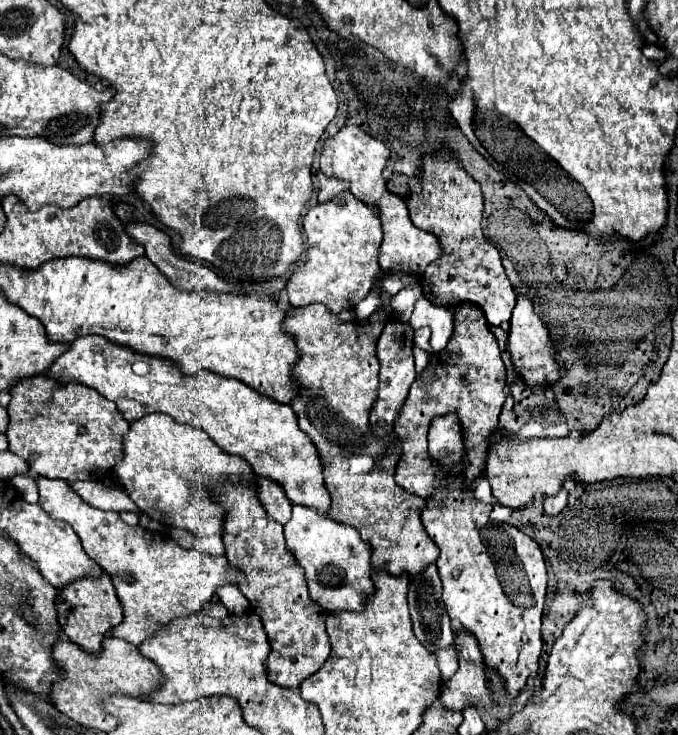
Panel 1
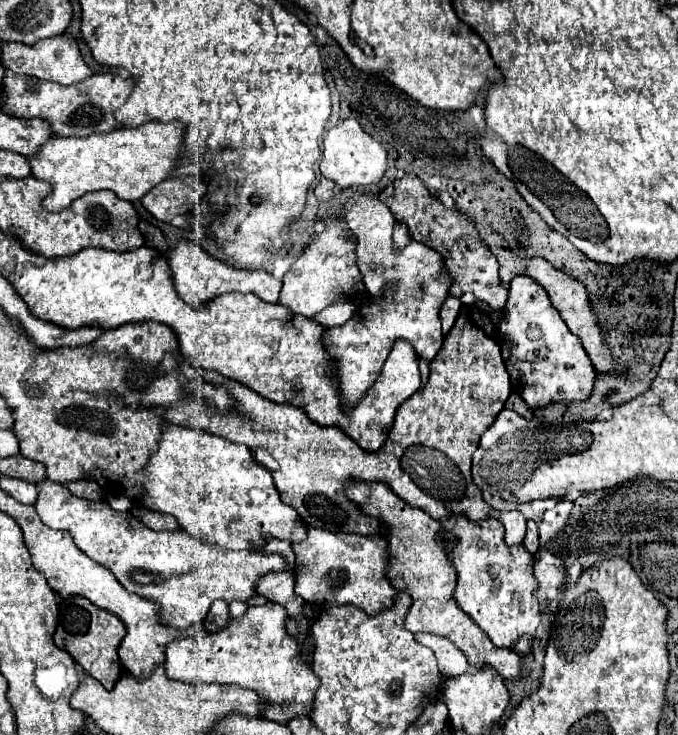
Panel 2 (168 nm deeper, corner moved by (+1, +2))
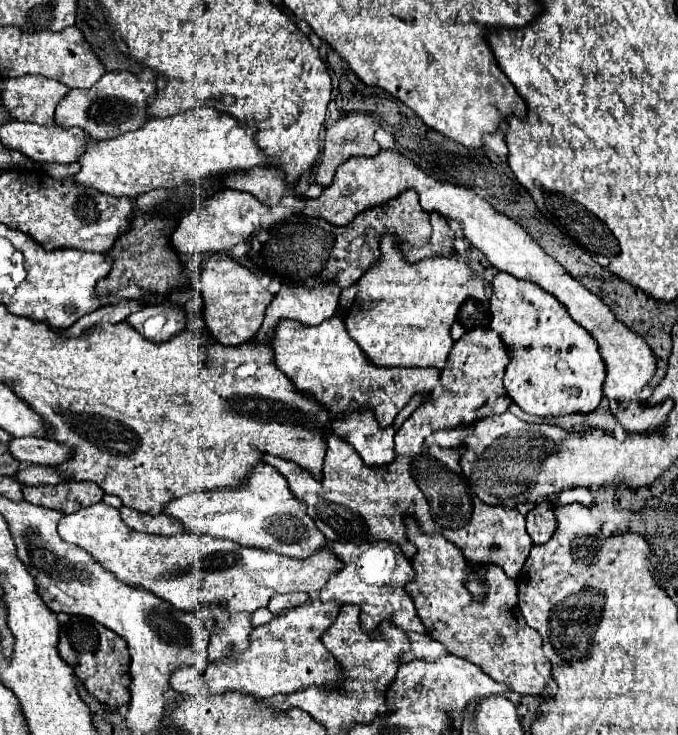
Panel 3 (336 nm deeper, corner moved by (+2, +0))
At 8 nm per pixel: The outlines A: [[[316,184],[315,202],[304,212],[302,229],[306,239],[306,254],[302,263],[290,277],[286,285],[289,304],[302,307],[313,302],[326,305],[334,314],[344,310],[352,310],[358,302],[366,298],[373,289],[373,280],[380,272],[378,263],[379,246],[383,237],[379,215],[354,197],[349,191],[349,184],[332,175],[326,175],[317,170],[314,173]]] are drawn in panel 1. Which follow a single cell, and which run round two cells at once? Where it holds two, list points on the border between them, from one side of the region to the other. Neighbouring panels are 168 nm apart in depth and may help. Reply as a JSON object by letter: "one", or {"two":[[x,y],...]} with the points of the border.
{"A":{"two":[[348,190],[346,189],[338,193],[328,201],[315,202]]}}

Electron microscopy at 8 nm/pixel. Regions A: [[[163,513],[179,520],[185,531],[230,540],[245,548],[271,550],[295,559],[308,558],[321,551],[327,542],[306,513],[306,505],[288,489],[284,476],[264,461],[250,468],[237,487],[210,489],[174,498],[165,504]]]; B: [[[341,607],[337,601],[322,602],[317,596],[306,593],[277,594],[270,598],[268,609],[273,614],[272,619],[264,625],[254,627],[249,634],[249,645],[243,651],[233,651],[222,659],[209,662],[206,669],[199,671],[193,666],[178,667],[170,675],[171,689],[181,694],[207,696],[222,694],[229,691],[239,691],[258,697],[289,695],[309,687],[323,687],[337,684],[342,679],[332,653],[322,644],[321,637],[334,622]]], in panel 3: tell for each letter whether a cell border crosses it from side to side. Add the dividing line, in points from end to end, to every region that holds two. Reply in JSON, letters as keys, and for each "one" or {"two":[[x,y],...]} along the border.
{"A":"one","B":{"two":[[312,596],[300,605],[282,609],[273,615]]}}

